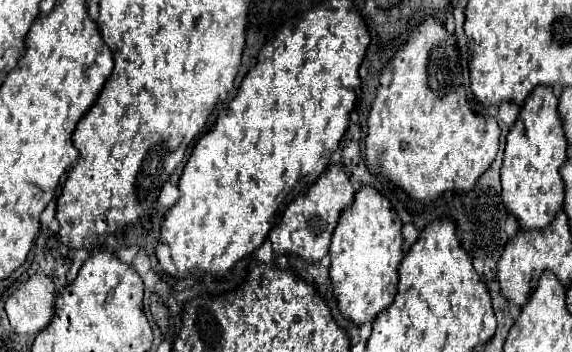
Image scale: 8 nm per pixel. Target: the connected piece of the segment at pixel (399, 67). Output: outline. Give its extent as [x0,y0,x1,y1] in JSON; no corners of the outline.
[365,18,499,204]

